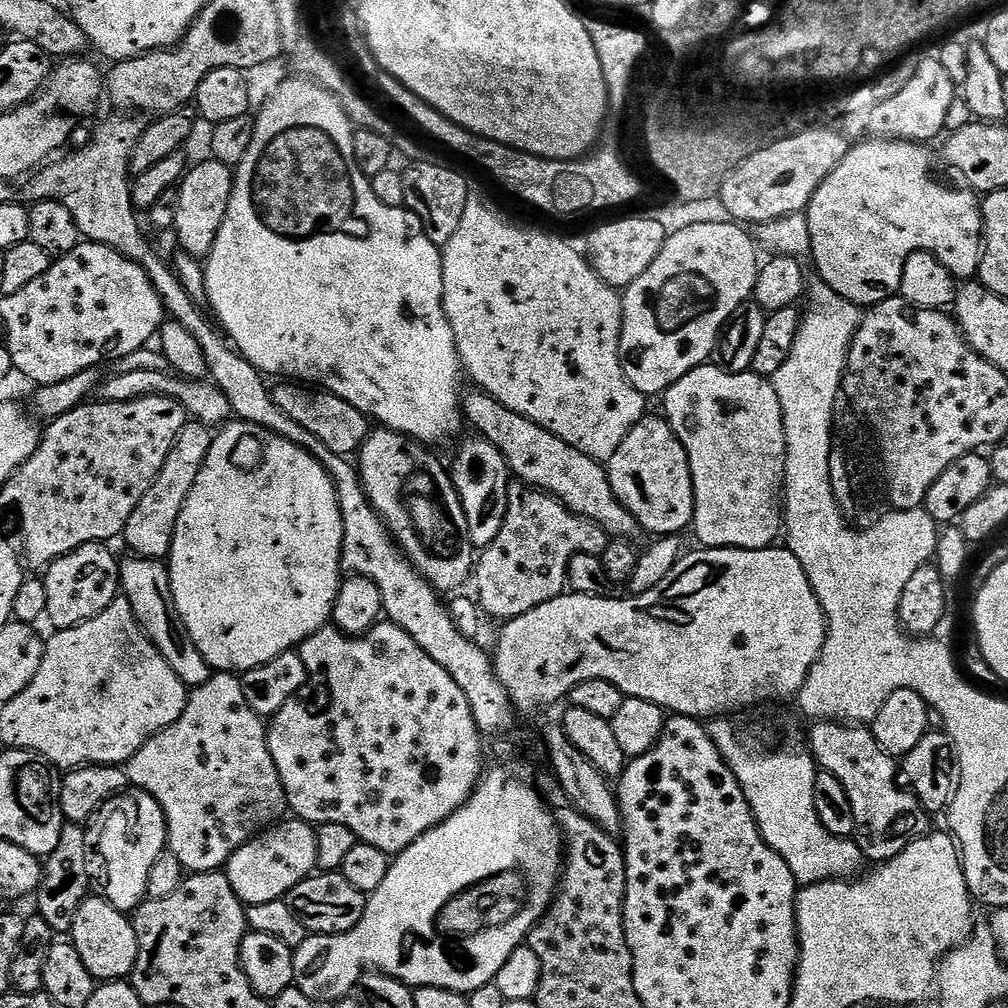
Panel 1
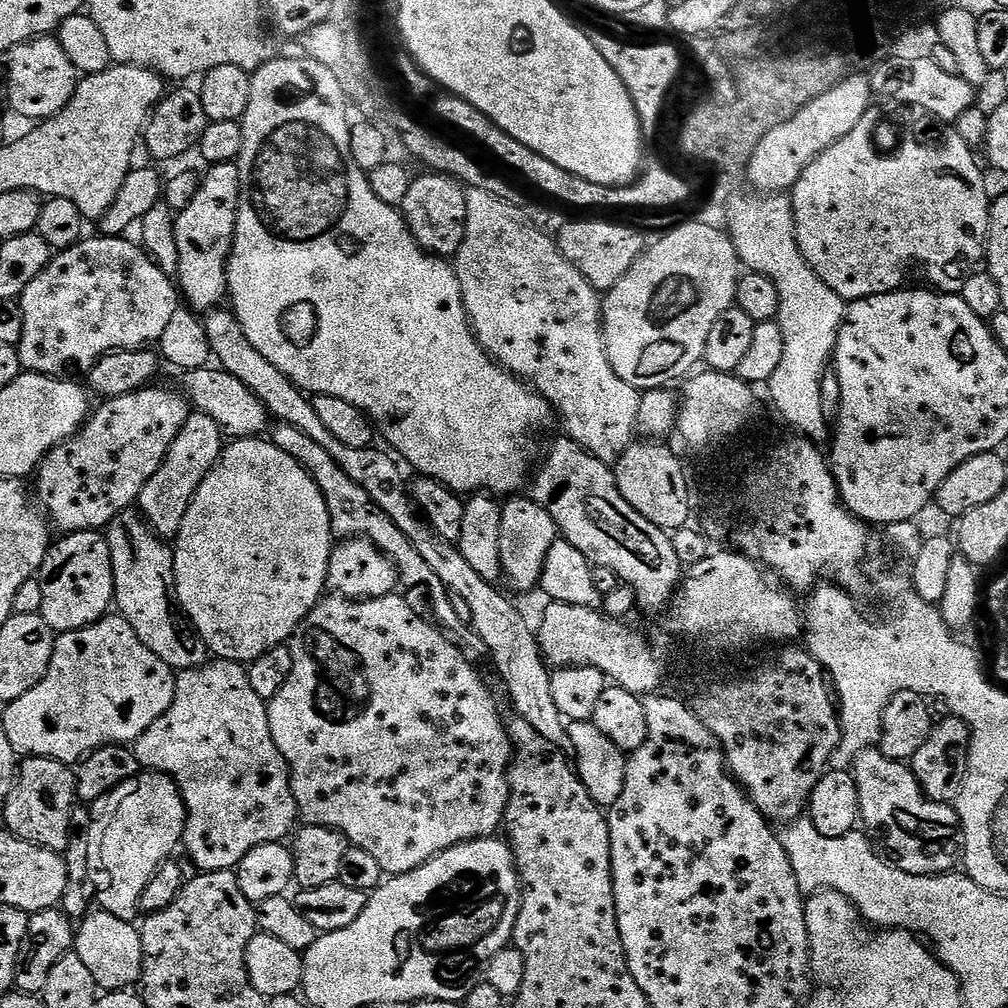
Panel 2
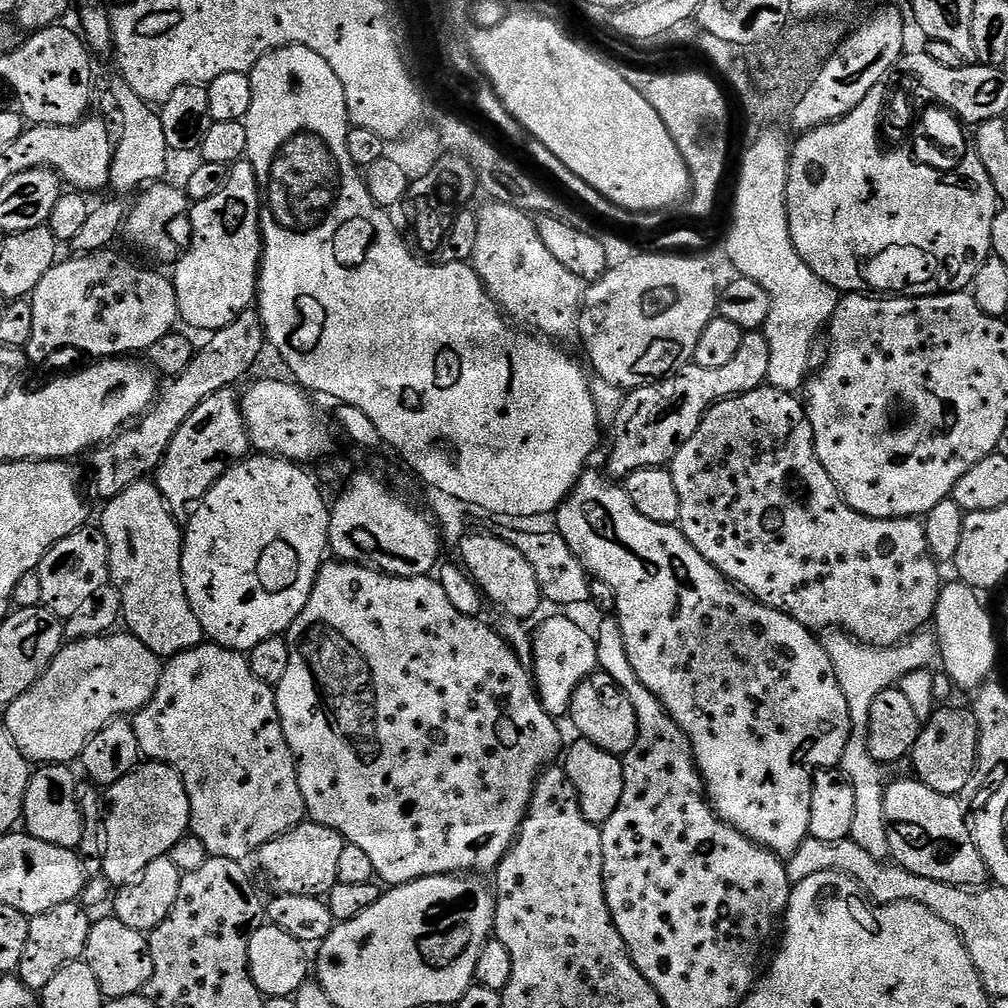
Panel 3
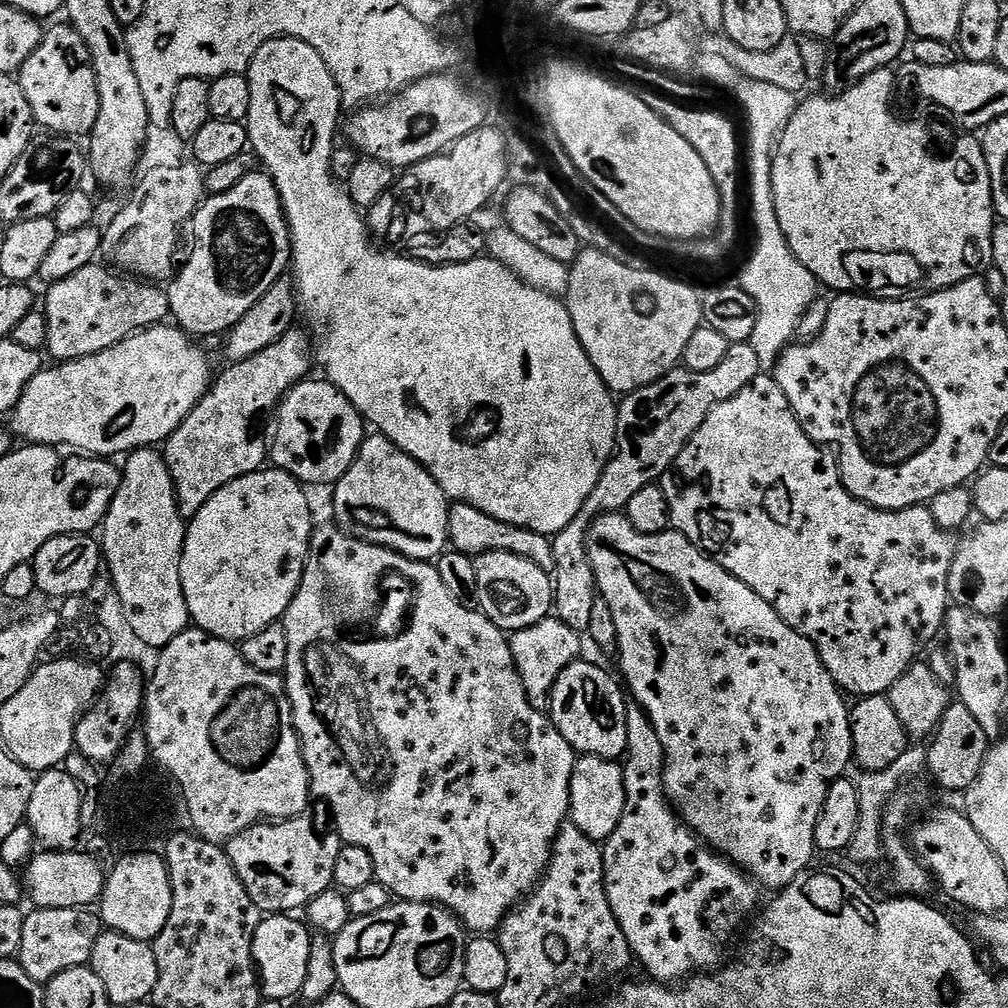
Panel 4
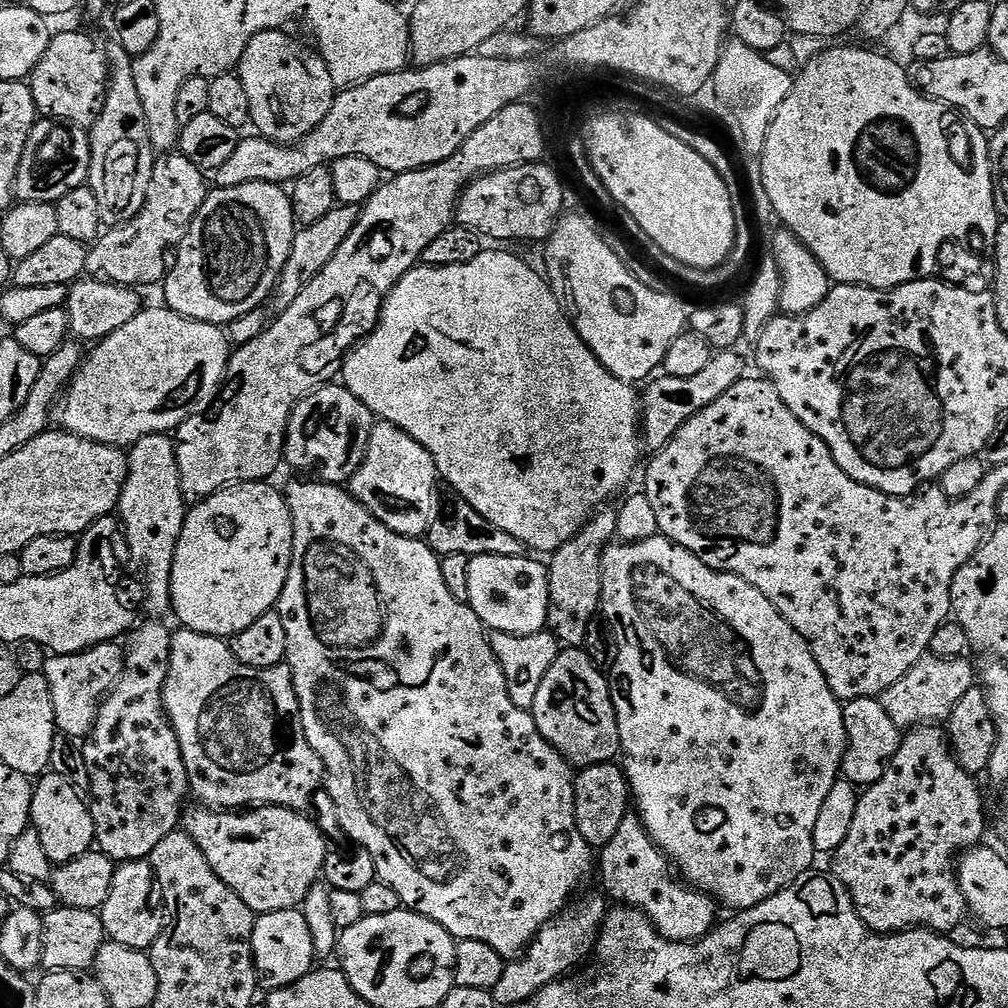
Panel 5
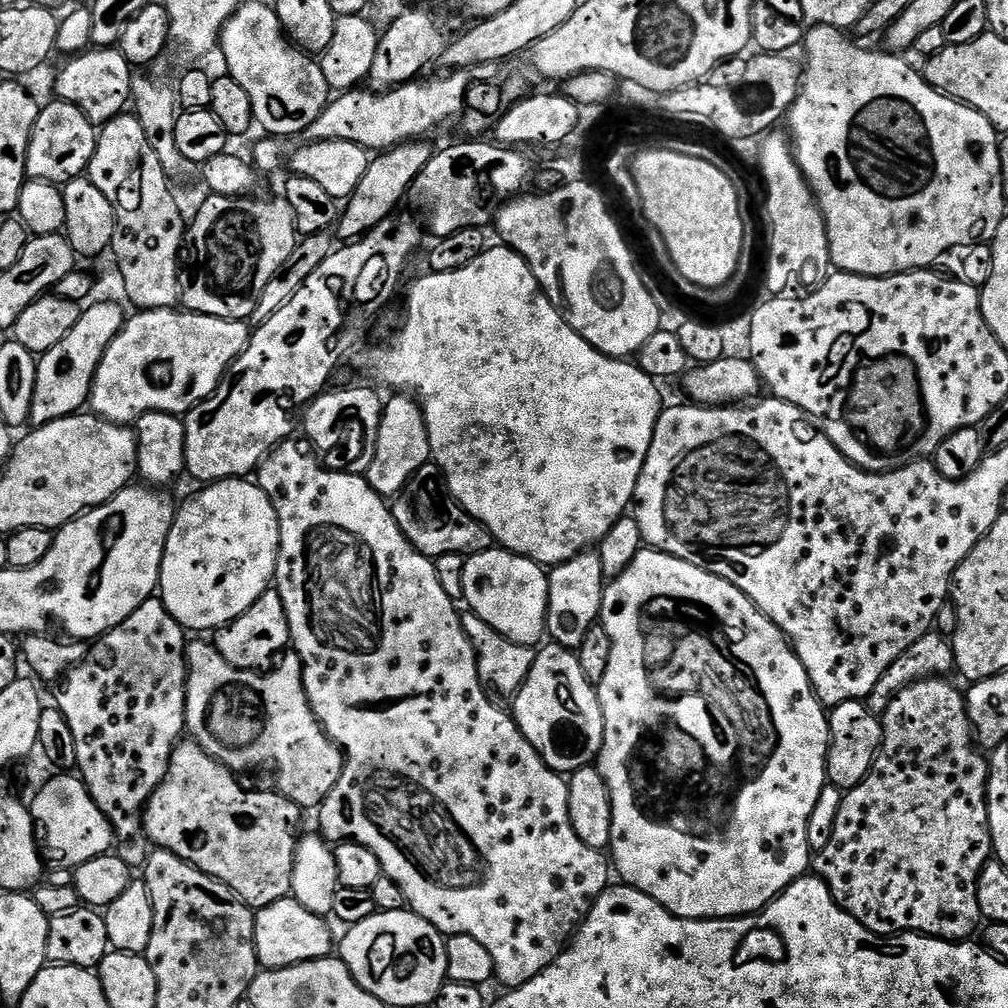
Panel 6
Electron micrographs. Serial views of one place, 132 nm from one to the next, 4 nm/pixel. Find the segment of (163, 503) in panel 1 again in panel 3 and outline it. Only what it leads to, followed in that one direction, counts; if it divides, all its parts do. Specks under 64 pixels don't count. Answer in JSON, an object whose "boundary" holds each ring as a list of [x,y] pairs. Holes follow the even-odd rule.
{"boundary":[[[224,388],[206,398],[206,402],[202,402],[202,406],[198,406],[186,422],[182,422],[178,434],[174,434],[164,452],[163,461],[155,470],[154,482],[177,521],[187,521],[190,509],[199,504],[218,478],[222,478],[230,466],[229,462],[245,459],[249,455],[248,431],[244,428],[240,401],[234,393],[232,388]]]}

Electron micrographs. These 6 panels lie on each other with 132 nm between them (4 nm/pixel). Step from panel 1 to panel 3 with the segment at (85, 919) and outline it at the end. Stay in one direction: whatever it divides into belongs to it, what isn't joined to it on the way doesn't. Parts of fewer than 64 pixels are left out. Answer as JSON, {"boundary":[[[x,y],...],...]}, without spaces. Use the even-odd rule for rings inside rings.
{"boundary":[[[114,918],[107,919],[97,919],[93,923],[90,938],[86,938],[83,961],[90,966],[90,970],[94,970],[94,978],[98,978],[98,986],[108,1000],[141,995],[152,977],[152,959],[147,935],[138,930],[130,930],[130,926]]]}

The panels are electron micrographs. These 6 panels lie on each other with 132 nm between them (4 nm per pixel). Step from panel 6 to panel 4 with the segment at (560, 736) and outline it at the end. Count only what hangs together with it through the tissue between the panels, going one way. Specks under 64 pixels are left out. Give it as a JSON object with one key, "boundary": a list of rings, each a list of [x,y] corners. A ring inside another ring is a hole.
{"boundary":[[[584,658],[578,659],[573,664],[568,664],[558,674],[558,680],[554,682],[552,687],[550,719],[553,726],[562,734],[562,738],[566,738],[566,742],[570,742],[570,746],[577,754],[601,756],[607,760],[619,761],[628,751],[626,692],[617,677],[616,681],[606,669],[599,668],[596,664],[587,664],[586,660]]]}

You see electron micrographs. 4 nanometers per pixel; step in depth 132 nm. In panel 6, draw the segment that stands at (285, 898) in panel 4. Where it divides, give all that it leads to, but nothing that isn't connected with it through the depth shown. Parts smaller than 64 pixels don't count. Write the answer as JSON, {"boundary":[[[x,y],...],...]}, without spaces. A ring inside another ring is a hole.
{"boundary":[[[177,744],[166,778],[144,811],[144,832],[156,848],[178,854],[178,858],[222,882],[249,908],[263,910],[271,904],[281,903],[291,893],[298,843],[296,827],[300,824],[302,809],[275,790],[247,792],[236,780],[239,779],[213,756],[206,754],[200,744]]]}

